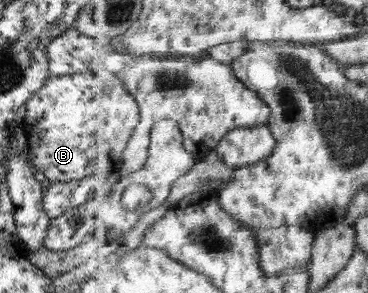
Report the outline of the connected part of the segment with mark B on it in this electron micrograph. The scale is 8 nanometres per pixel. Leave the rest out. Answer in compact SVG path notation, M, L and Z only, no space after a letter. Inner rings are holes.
M110 70L49 76L23 105L25 116L18 125L26 136L34 172L43 174L51 183L118 172L124 161L124 150L141 118L135 96L127 90L124 79Z

